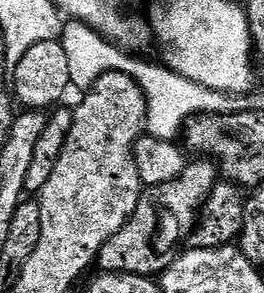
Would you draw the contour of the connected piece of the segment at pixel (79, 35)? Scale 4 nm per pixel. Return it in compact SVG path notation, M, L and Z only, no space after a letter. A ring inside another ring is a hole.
M80 20L65 23L64 31L59 37L62 50L66 50L66 59L70 69L70 85L73 89L87 90L94 86L102 74L110 72L125 72L138 82L144 92L148 107L147 135L163 140L176 140L181 135L184 123L191 116L200 116L204 112L244 112L244 104L248 100L236 100L231 92L219 92L182 74L172 71L163 63L151 64L148 60L135 60L135 55L129 54L121 45L105 40L94 28L89 28Z

